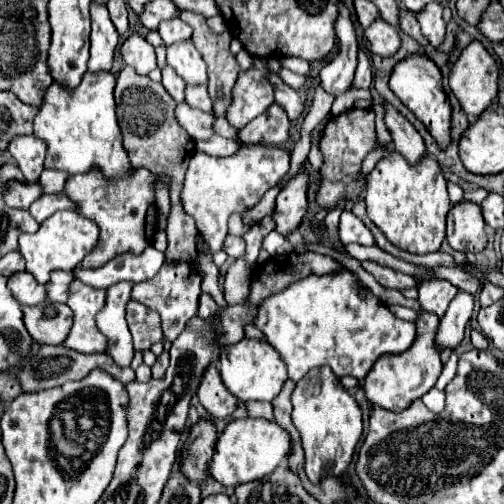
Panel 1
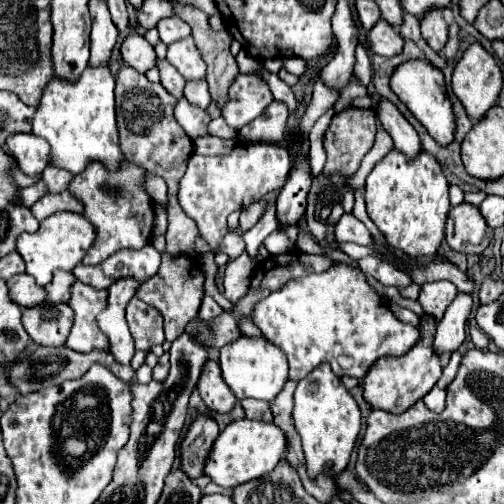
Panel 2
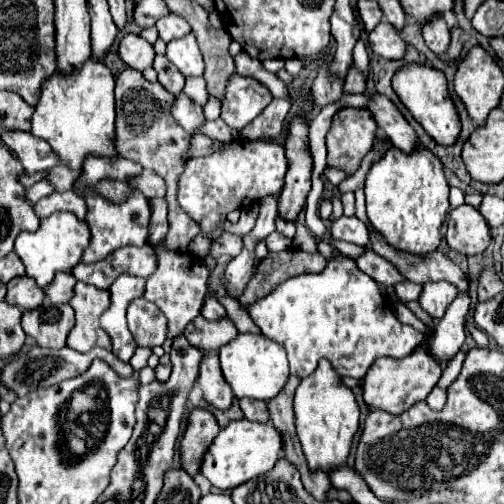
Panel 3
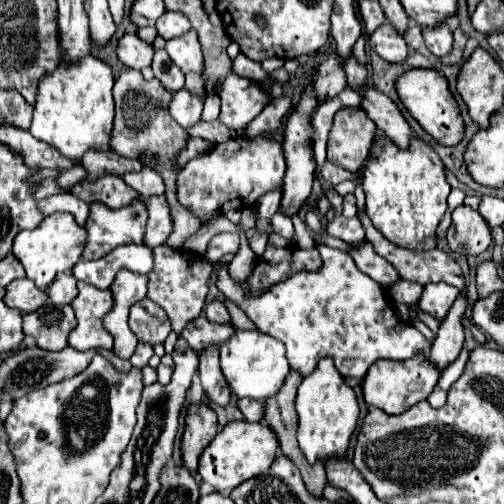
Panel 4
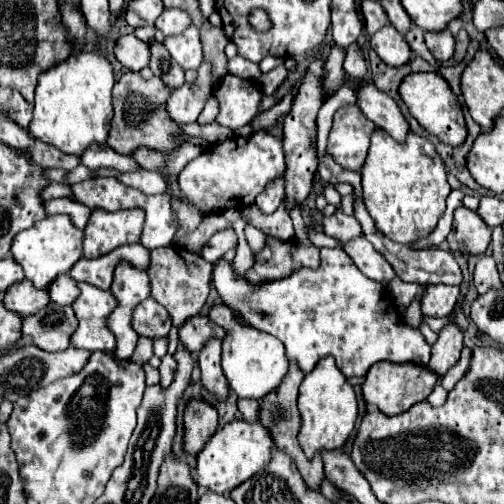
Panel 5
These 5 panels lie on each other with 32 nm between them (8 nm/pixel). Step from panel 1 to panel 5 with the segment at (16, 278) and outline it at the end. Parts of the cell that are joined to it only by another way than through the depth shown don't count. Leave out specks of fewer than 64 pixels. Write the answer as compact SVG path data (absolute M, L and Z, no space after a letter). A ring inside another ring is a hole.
M22 280L22 282L12 284L8 288L8 292L4 294L4 306L10 312L18 312L18 316L22 316L22 318L36 314L48 302L50 302L48 292L34 288L34 284L30 280Z

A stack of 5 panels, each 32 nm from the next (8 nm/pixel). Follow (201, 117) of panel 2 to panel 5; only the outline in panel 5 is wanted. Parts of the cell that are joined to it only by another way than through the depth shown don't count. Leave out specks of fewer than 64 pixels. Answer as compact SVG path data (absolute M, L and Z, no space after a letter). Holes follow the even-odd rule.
M204 60L198 68L198 78L194 84L184 84L176 90L172 90L166 110L168 116L182 124L182 122L196 122L196 116L202 112L210 92L212 92L212 64Z

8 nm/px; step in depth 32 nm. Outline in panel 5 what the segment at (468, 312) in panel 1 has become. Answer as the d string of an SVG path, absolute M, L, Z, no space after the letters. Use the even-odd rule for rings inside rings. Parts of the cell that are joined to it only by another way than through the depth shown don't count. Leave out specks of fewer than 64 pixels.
M448 324L440 330L438 342L432 346L432 358L428 368L436 376L444 376L456 360L460 360L460 350L462 350L462 332L458 330L456 324Z

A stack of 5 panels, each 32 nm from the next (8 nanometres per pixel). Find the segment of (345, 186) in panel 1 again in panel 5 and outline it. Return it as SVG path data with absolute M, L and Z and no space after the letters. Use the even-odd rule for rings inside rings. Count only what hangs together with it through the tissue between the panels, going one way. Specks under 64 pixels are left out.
M344 104L334 114L334 124L328 136L328 152L346 170L360 170L374 124L360 112L356 104Z

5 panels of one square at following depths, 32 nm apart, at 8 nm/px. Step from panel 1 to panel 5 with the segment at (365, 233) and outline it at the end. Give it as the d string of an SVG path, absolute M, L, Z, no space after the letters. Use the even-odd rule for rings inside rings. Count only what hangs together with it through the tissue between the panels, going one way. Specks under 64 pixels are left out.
M336 208L332 216L322 218L322 232L332 236L334 240L348 242L348 240L360 236L362 228L360 228L360 224L356 222L354 216L346 216L342 212L342 208Z

